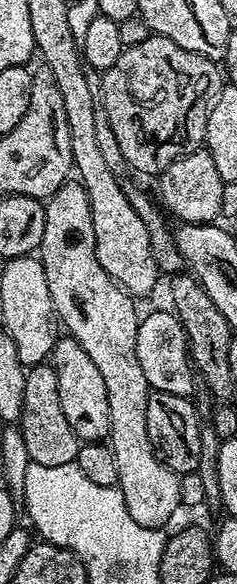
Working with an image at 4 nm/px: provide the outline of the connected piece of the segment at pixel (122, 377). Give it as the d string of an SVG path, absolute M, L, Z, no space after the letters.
M78 182L63 184L54 192L45 204L45 234L39 243L38 255L43 261L45 278L49 278L49 294L53 298L56 317L67 327L66 331L93 358L101 378L105 378L105 390L109 390L109 418L111 435L109 443L113 458L117 458L118 490L125 498L129 518L146 528L162 529L163 524L171 520L171 515L181 508L179 496L180 473L166 468L155 448L149 442L147 429L147 398L149 389L145 373L141 371L141 362L137 362L135 343L141 319L135 313L136 301L124 292L114 280L105 274L101 262L97 262L95 239L93 238L93 218L89 210L89 194Z

